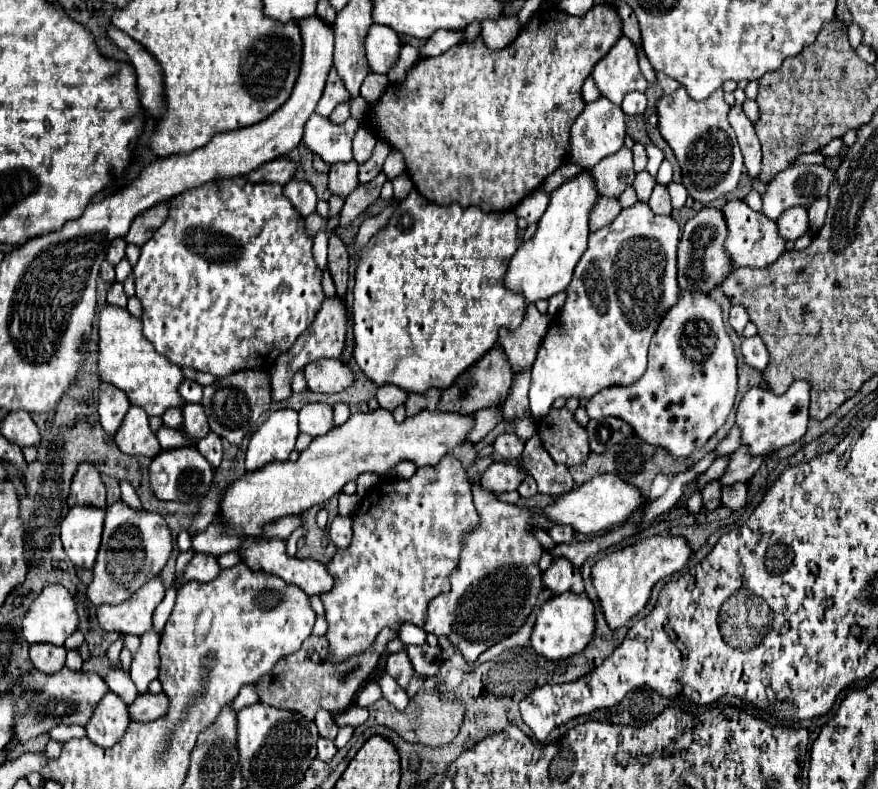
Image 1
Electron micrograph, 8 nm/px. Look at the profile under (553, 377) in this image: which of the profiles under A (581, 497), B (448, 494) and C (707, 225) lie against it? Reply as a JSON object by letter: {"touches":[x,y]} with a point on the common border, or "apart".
{"A":"apart","B":"apart","C":{"touches":[676,261]}}

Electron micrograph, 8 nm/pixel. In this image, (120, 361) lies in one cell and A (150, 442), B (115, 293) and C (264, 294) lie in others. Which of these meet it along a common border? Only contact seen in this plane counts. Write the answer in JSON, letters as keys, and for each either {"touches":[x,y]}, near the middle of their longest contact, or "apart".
{"A":{"touches":[141,408]},"B":{"touches":[116,305]},"C":{"touches":[155,349]}}

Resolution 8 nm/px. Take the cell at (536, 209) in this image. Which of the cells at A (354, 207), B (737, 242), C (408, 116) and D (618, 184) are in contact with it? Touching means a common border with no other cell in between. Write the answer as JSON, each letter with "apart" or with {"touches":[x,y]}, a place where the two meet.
{"A":"apart","B":"apart","C":{"touches":[526,197]},"D":"apart"}

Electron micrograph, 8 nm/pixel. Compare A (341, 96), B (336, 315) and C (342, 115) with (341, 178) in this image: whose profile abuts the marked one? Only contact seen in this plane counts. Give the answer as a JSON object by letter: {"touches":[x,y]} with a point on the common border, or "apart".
{"A":"apart","B":"apart","C":"apart"}

